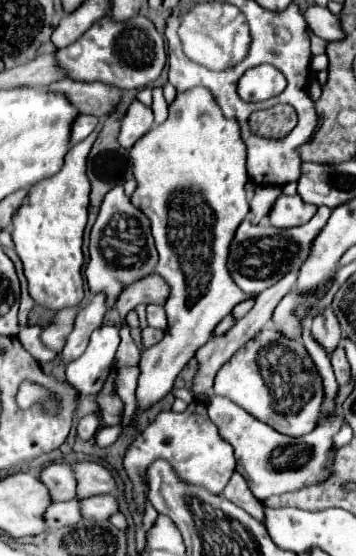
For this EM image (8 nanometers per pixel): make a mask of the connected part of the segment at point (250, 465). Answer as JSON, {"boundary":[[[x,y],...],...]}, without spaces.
{"boundary":[[[212,395],[208,397],[206,407],[212,423],[216,423],[218,427],[220,437],[224,437],[224,441],[228,441],[234,447],[236,471],[248,481],[250,491],[256,499],[266,501],[272,495],[298,491],[310,481],[324,481],[328,477],[334,455],[332,435],[340,427],[340,419],[330,419],[304,437],[288,437],[276,433],[270,425],[258,421],[226,397]]]}

